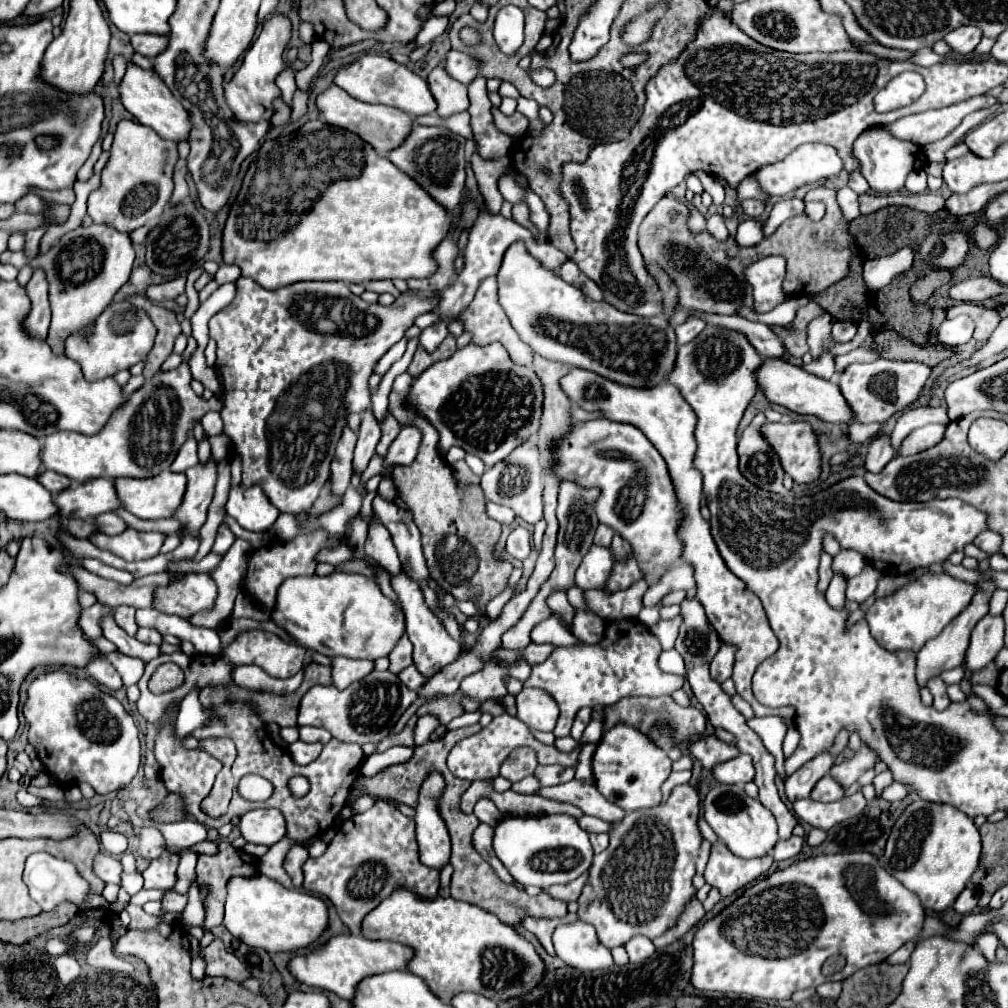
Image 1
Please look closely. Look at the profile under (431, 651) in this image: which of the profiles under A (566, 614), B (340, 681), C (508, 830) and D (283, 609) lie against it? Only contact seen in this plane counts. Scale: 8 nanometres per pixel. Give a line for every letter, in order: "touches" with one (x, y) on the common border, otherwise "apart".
A: apart
B: apart
C: apart
D: touches (404, 614)

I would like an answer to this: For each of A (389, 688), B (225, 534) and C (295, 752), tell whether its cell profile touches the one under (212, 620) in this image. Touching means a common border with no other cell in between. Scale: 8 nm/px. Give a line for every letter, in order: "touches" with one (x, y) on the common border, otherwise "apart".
A: apart
B: touches (229, 547)
C: apart

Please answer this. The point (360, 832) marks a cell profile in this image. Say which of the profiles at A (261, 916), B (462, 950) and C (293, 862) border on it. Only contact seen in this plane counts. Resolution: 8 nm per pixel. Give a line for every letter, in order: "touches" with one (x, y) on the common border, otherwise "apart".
A: touches (314, 893)
B: touches (388, 896)
C: touches (302, 874)

